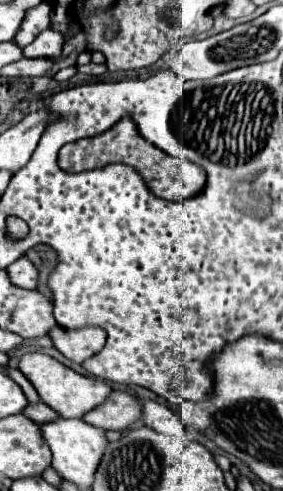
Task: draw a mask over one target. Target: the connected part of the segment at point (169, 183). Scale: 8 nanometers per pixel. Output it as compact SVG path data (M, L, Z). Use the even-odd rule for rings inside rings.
M132 120L118 122L112 130L108 130L102 136L96 136L96 138L90 138L90 140L84 138L84 140L66 144L58 154L58 166L64 172L70 172L70 174L104 168L108 164L128 164L128 166L132 166L142 176L144 184L148 186L148 190L154 196L164 198L164 200L174 200L174 202L182 202L186 198L196 196L204 188L204 182L206 182L204 168L200 168L194 162L168 156L162 150L158 150L156 146L152 146L150 142L146 142L138 134Z

